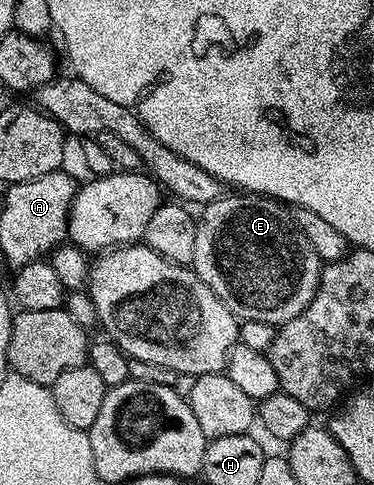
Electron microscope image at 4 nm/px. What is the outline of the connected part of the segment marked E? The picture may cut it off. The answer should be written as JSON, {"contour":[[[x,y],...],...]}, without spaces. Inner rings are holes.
{"contour":[[[232,192],[229,194],[232,194],[229,198],[227,196],[215,198],[213,202],[207,203],[201,209],[204,211],[199,211],[196,223],[196,239],[194,240],[194,260],[190,263],[191,269],[195,270],[196,275],[211,288],[214,296],[218,296],[218,300],[222,300],[222,304],[226,304],[226,308],[230,308],[230,312],[236,315],[237,319],[262,320],[266,324],[279,328],[285,322],[294,320],[294,316],[298,316],[307,308],[310,300],[314,300],[322,269],[320,257],[318,252],[314,252],[314,248],[310,248],[310,240],[306,240],[306,236],[302,236],[302,232],[296,227],[296,221],[293,220],[291,213],[276,199],[247,192]]]}

